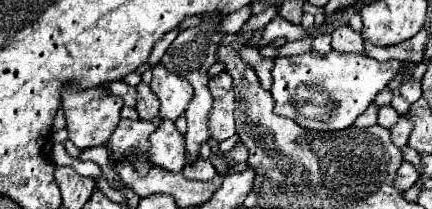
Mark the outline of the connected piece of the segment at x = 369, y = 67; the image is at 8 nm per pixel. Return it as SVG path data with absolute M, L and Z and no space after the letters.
M330 51L328 55L302 53L274 59L274 113L284 115L298 125L314 131L340 131L350 127L360 113L368 109L376 93L380 93L400 71L404 63L398 59L376 61L368 55L344 55Z

